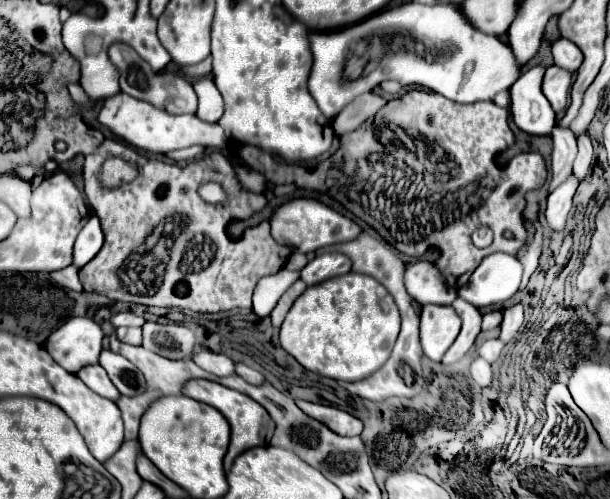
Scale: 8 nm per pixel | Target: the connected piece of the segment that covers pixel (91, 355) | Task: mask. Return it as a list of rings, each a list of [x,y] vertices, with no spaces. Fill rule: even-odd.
[[[72,318],[52,332],[44,346],[64,370],[76,374],[84,366],[98,364],[102,338],[102,328],[94,320]]]

